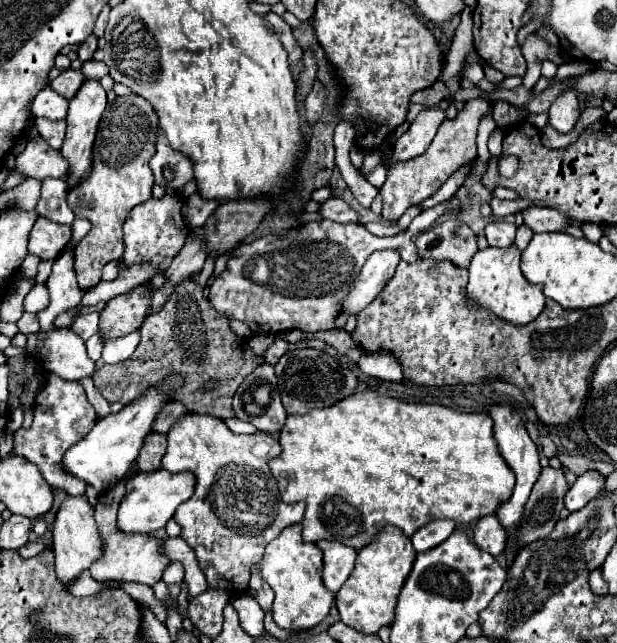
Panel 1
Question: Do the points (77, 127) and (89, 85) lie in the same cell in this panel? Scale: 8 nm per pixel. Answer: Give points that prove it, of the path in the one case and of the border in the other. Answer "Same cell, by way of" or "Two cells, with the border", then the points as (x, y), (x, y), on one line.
Same cell, by way of (83, 97)

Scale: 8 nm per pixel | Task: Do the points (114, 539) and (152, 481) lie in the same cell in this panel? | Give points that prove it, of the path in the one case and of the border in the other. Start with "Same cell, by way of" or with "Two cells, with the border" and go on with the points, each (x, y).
Two cells, with the border (139, 471), (126, 484), (125, 496), (120, 502), (120, 507), (117, 511), (117, 523), (118, 528), (121, 528), (122, 532), (151, 534)

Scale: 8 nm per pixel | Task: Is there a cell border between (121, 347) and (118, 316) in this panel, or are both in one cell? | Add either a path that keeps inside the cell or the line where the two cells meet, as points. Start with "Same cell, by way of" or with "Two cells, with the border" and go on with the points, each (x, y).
Two cells, with the border (105, 343), (116, 338), (121, 338), (122, 336), (127, 336), (128, 334), (130, 334), (130, 332), (138, 332)

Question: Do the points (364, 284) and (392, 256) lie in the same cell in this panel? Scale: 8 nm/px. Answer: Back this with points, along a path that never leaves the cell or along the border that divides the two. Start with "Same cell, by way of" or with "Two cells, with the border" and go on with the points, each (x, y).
Same cell, by way of (365, 285)

